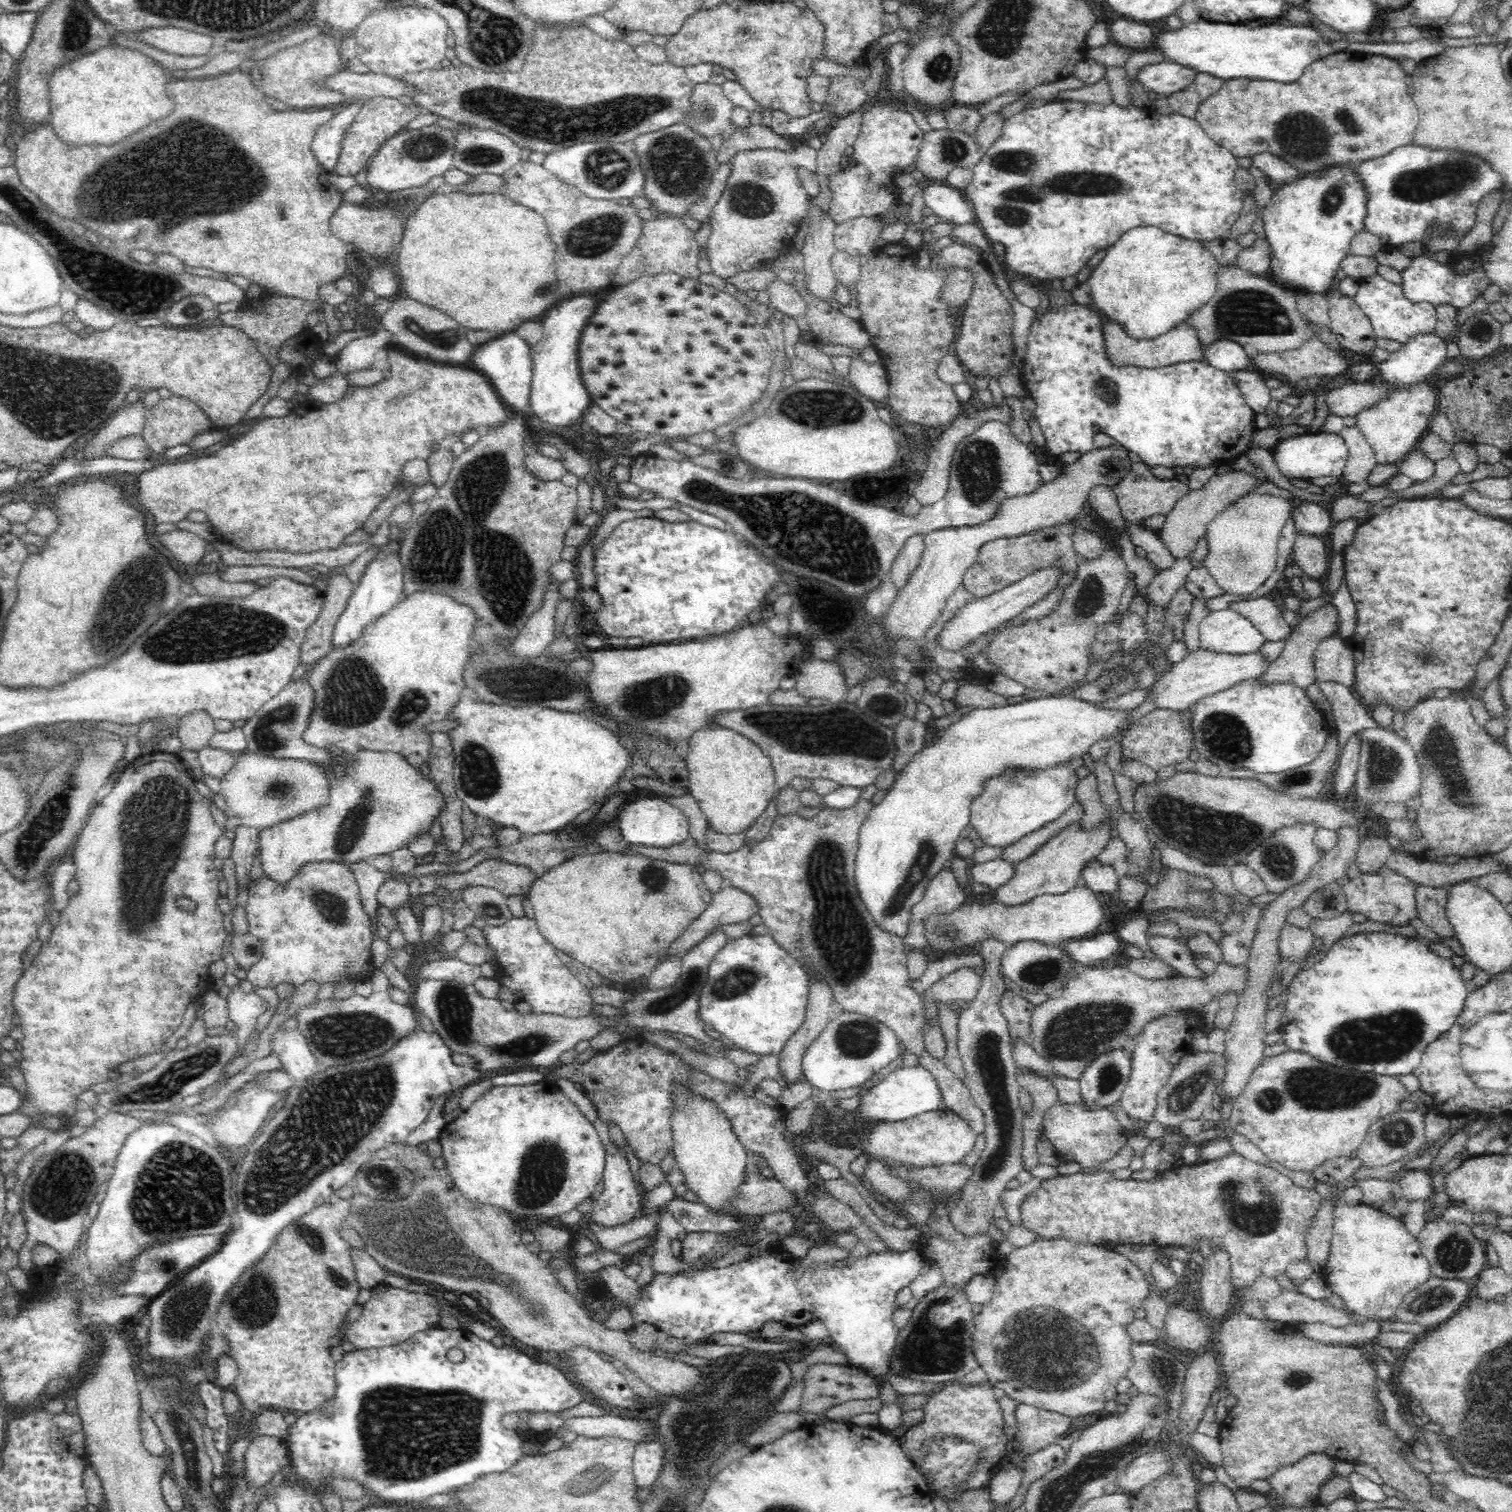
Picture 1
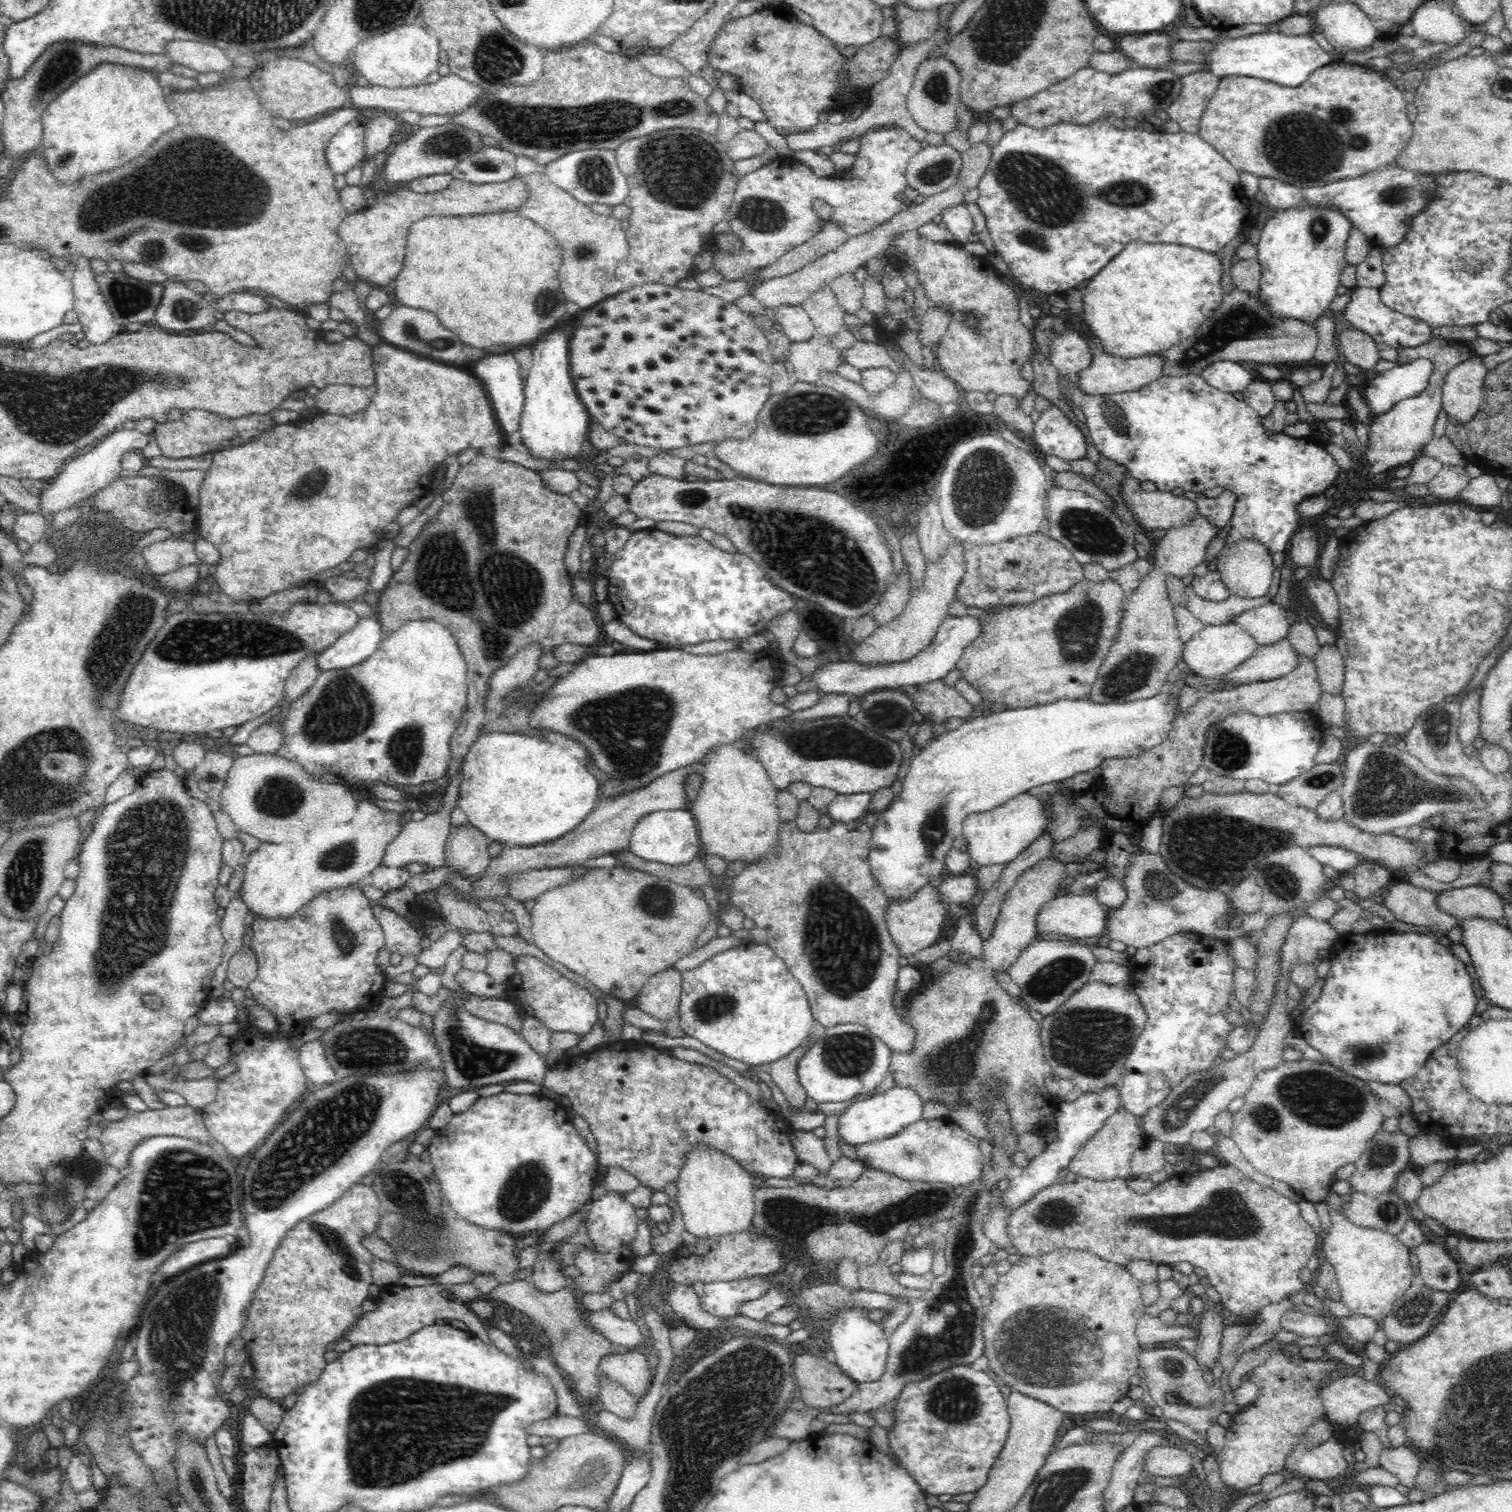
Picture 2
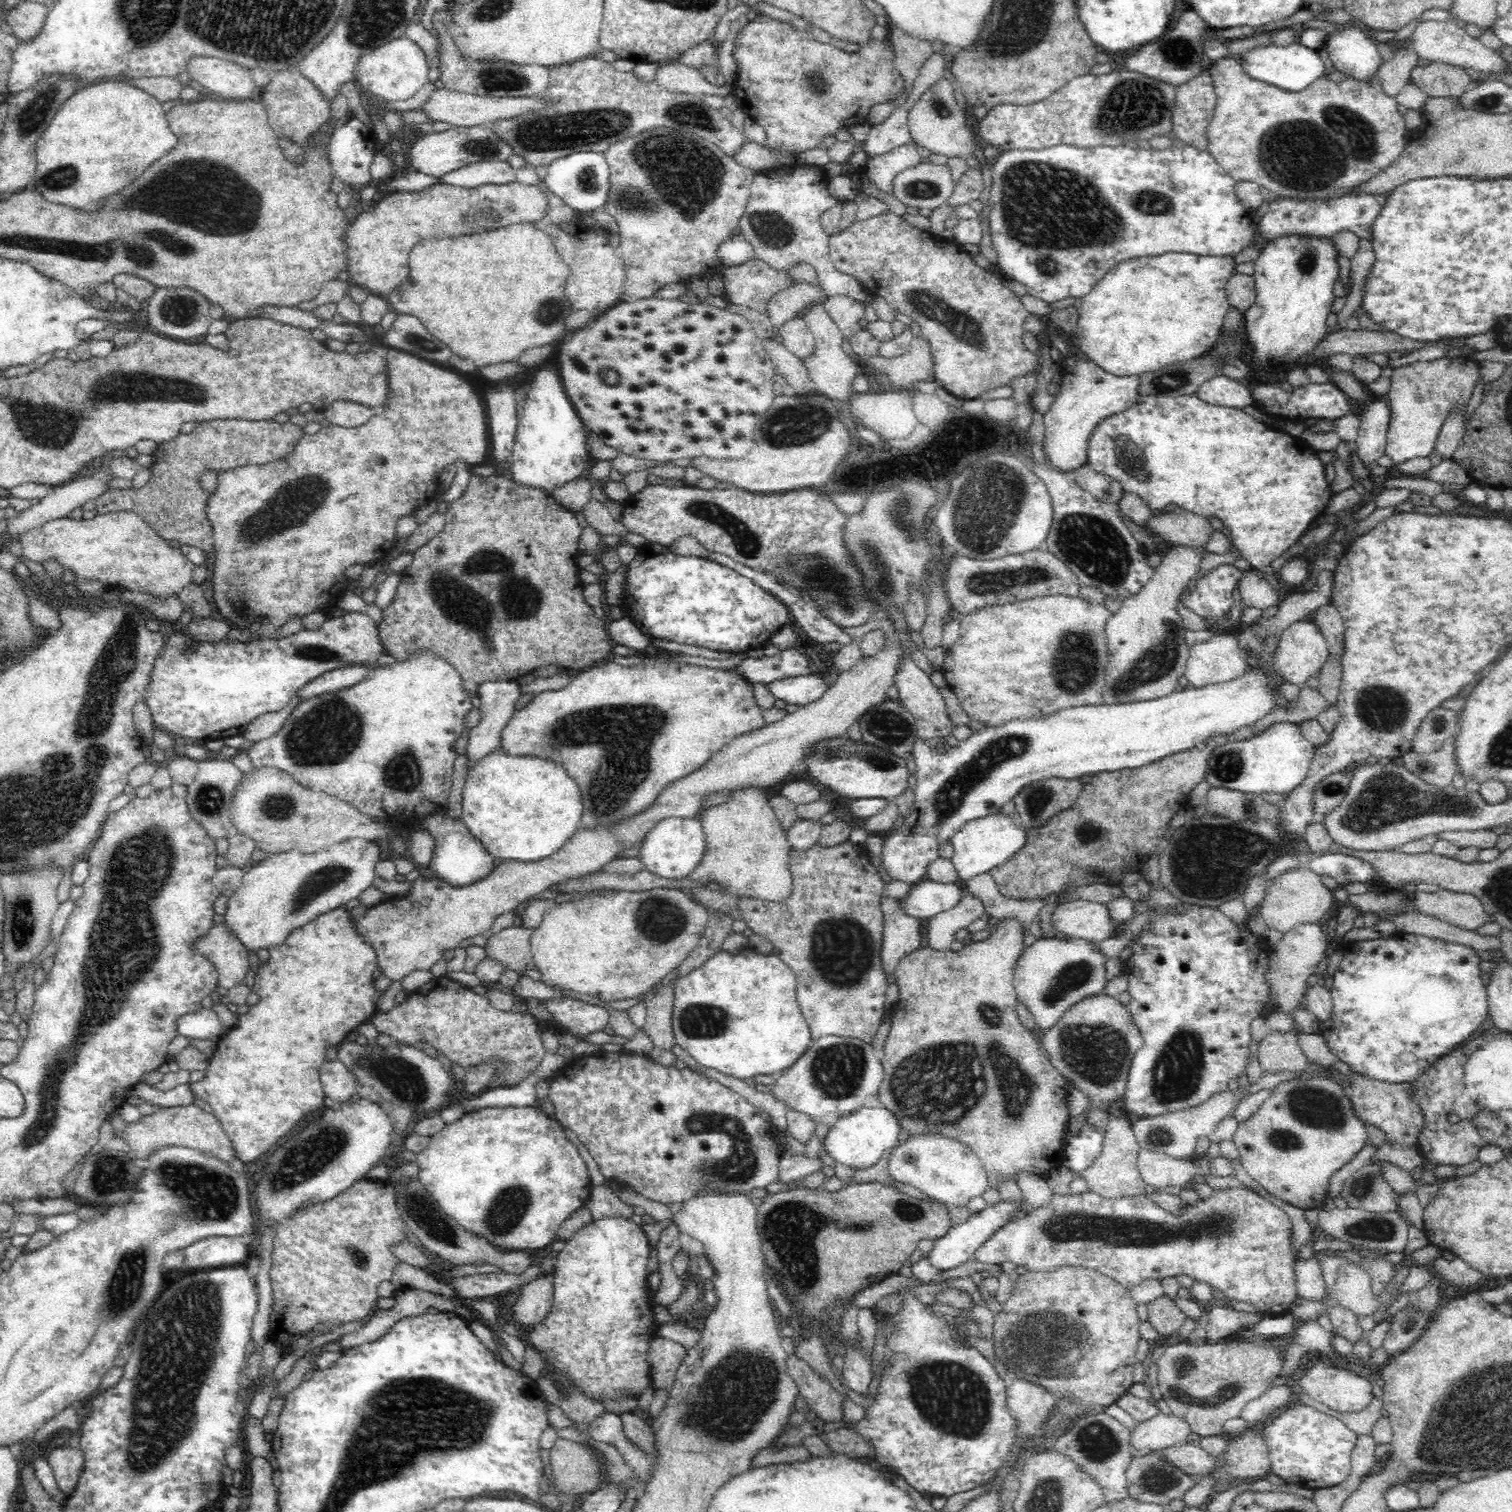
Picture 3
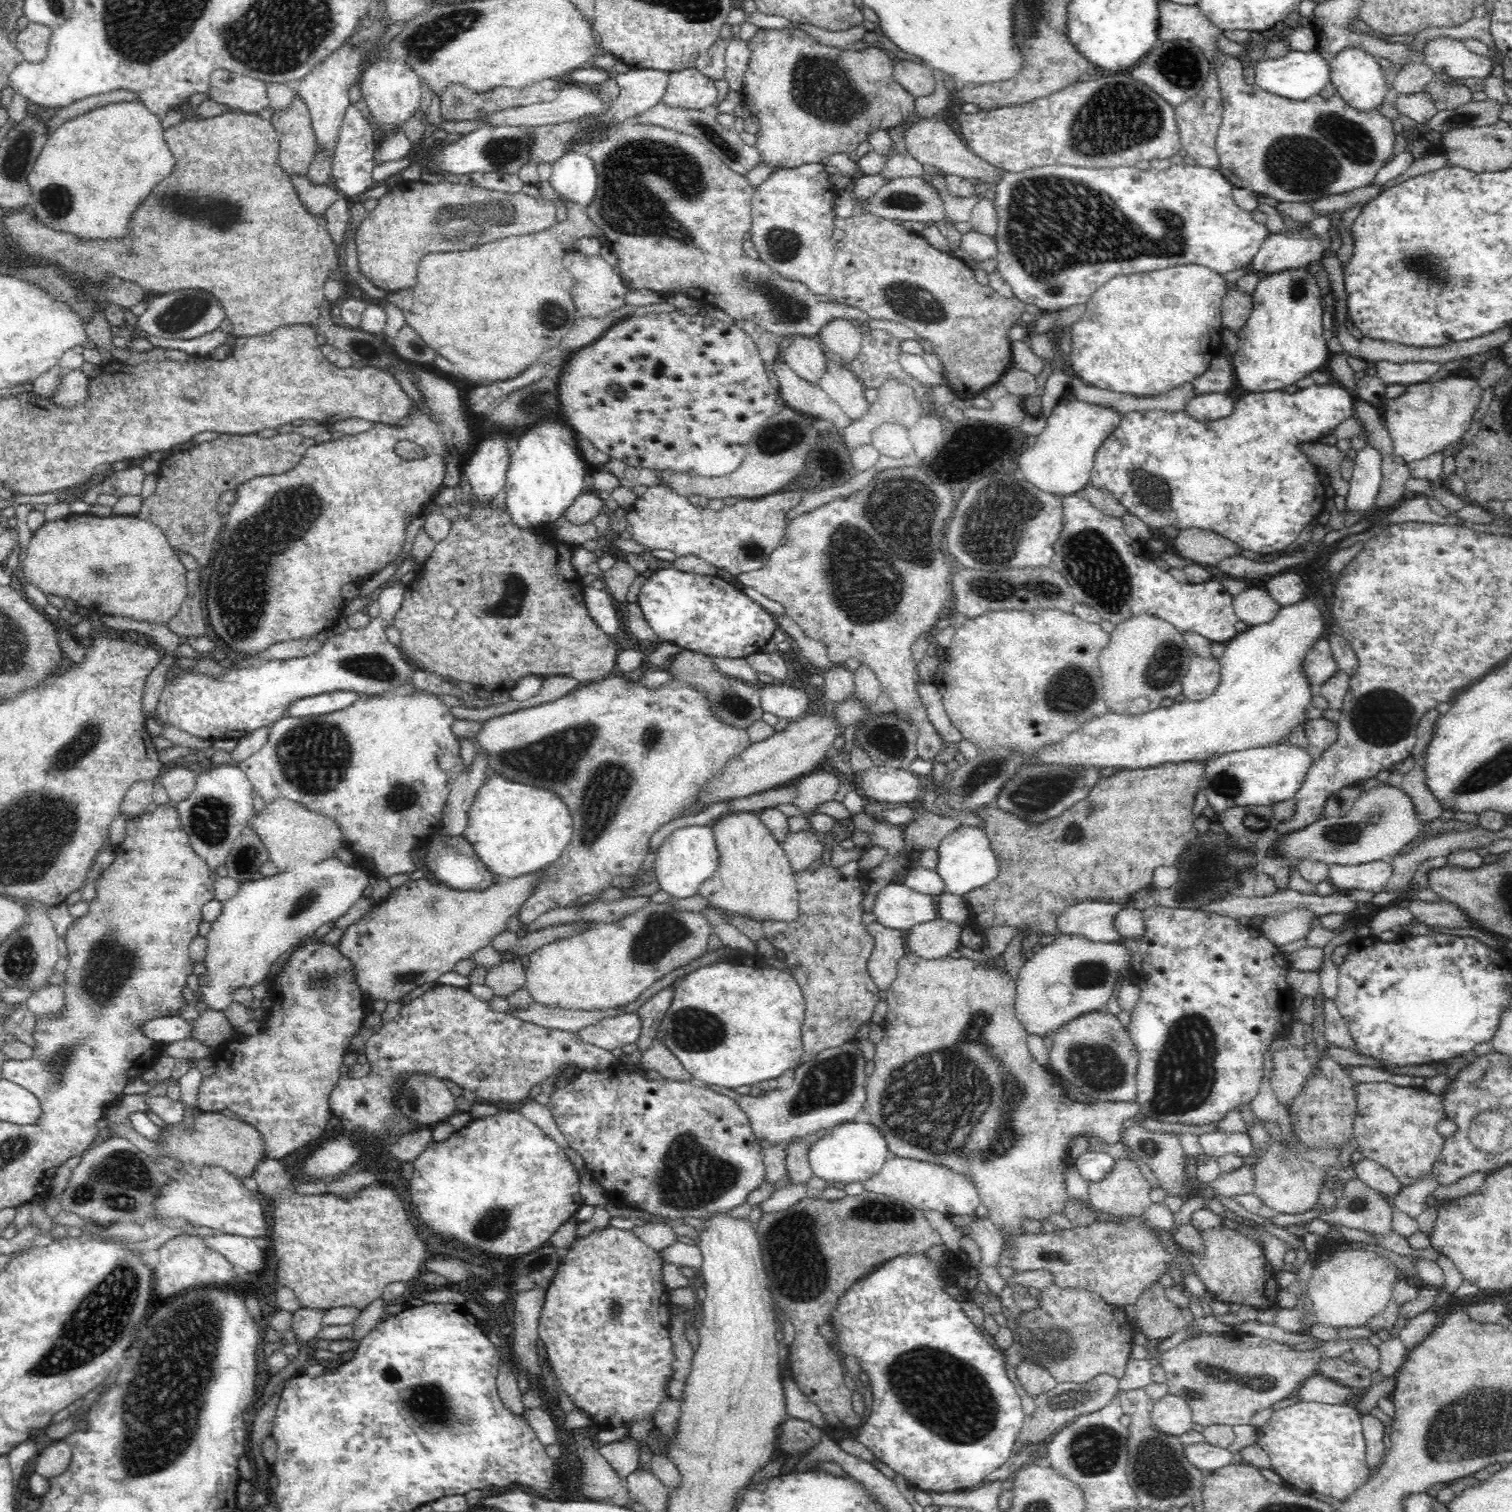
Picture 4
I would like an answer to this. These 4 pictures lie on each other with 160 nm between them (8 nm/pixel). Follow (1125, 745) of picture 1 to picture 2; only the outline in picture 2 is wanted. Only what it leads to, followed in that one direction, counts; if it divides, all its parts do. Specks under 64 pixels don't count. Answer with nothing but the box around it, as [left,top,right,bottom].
[1048,654,1321,843]

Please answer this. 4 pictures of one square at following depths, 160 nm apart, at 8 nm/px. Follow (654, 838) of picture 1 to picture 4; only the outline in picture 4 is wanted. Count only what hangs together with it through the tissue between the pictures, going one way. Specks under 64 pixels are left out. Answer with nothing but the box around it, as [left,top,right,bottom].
[652,824,717,898]

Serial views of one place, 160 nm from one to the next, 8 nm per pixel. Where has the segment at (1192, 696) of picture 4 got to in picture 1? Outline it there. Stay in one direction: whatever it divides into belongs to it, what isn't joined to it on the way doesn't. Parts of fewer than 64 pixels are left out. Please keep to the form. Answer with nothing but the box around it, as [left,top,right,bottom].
[1198,609,1264,655]

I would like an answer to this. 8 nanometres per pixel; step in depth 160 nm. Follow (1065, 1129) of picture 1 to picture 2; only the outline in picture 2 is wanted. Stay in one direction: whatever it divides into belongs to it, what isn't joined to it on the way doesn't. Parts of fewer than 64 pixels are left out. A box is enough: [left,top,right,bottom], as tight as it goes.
[1069,1106,1146,1180]

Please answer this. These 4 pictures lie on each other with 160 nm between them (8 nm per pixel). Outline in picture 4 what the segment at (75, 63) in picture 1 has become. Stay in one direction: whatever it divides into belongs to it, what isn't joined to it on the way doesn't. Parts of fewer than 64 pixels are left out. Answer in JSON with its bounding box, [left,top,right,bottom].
[28,101,174,239]

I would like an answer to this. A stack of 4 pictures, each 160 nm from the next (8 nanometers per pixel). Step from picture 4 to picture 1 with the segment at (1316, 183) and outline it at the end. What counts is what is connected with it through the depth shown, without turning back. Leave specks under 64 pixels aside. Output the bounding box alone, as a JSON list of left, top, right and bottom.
[1195,50,1419,173]

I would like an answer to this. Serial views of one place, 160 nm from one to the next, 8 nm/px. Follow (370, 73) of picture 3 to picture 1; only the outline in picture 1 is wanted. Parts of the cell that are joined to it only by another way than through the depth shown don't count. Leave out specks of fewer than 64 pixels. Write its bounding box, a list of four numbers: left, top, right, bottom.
[355,4,448,78]

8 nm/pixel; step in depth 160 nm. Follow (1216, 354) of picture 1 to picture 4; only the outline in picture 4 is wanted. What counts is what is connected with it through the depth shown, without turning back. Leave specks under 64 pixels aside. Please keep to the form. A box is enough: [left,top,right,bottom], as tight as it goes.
[1186,391,1234,419]

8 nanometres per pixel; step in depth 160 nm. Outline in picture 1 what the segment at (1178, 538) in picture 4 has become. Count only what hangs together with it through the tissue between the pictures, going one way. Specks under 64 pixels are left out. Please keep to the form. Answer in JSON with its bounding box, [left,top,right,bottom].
[1112,462,1190,524]

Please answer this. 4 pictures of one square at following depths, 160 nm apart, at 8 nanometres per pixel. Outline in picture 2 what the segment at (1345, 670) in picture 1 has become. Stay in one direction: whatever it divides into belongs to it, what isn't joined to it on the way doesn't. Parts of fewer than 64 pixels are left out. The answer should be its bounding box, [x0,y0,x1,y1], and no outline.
[1315,644,1345,695]

